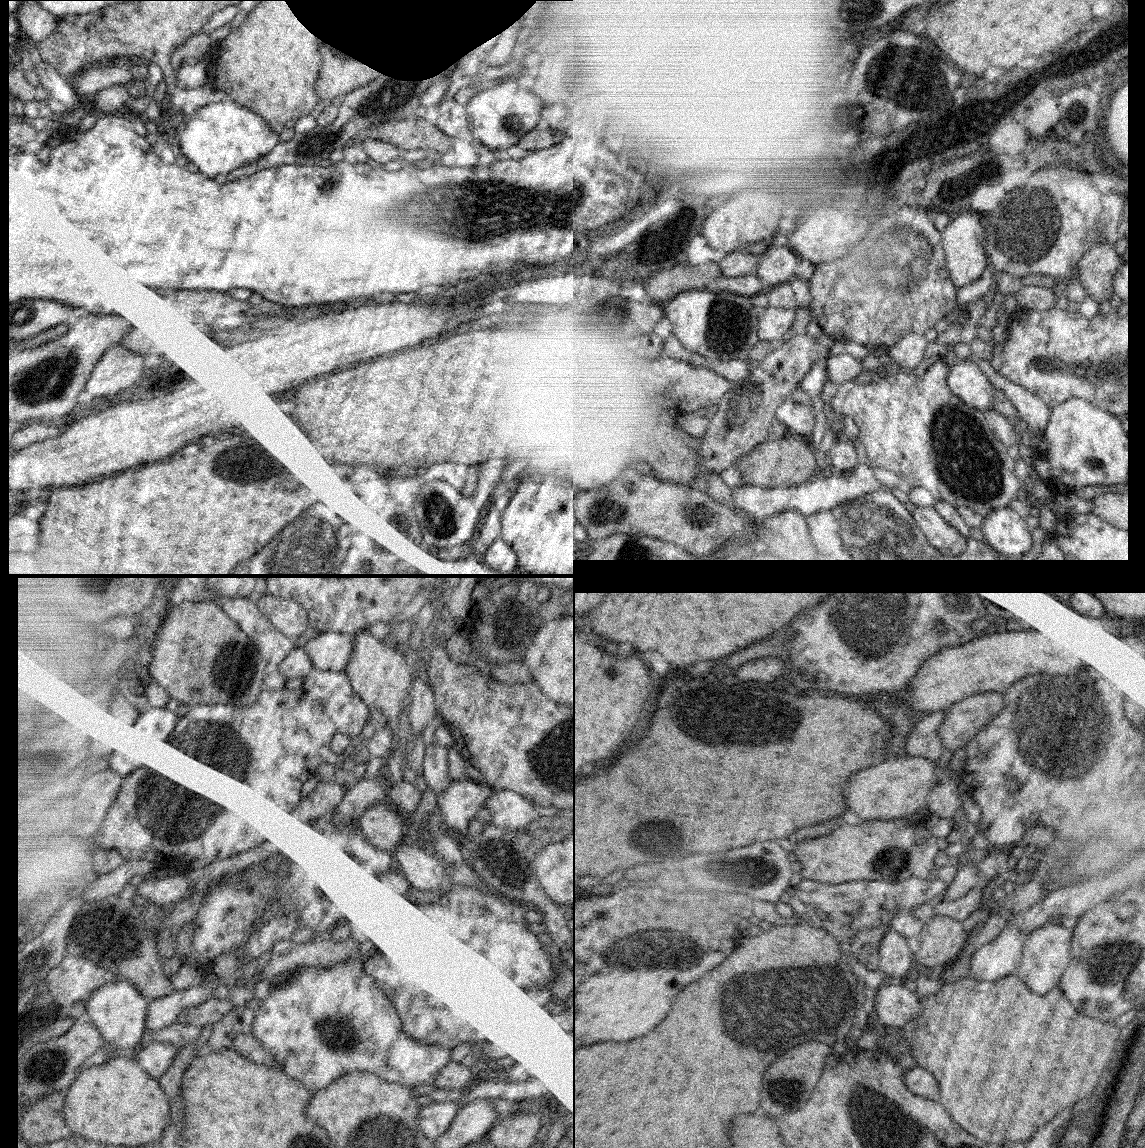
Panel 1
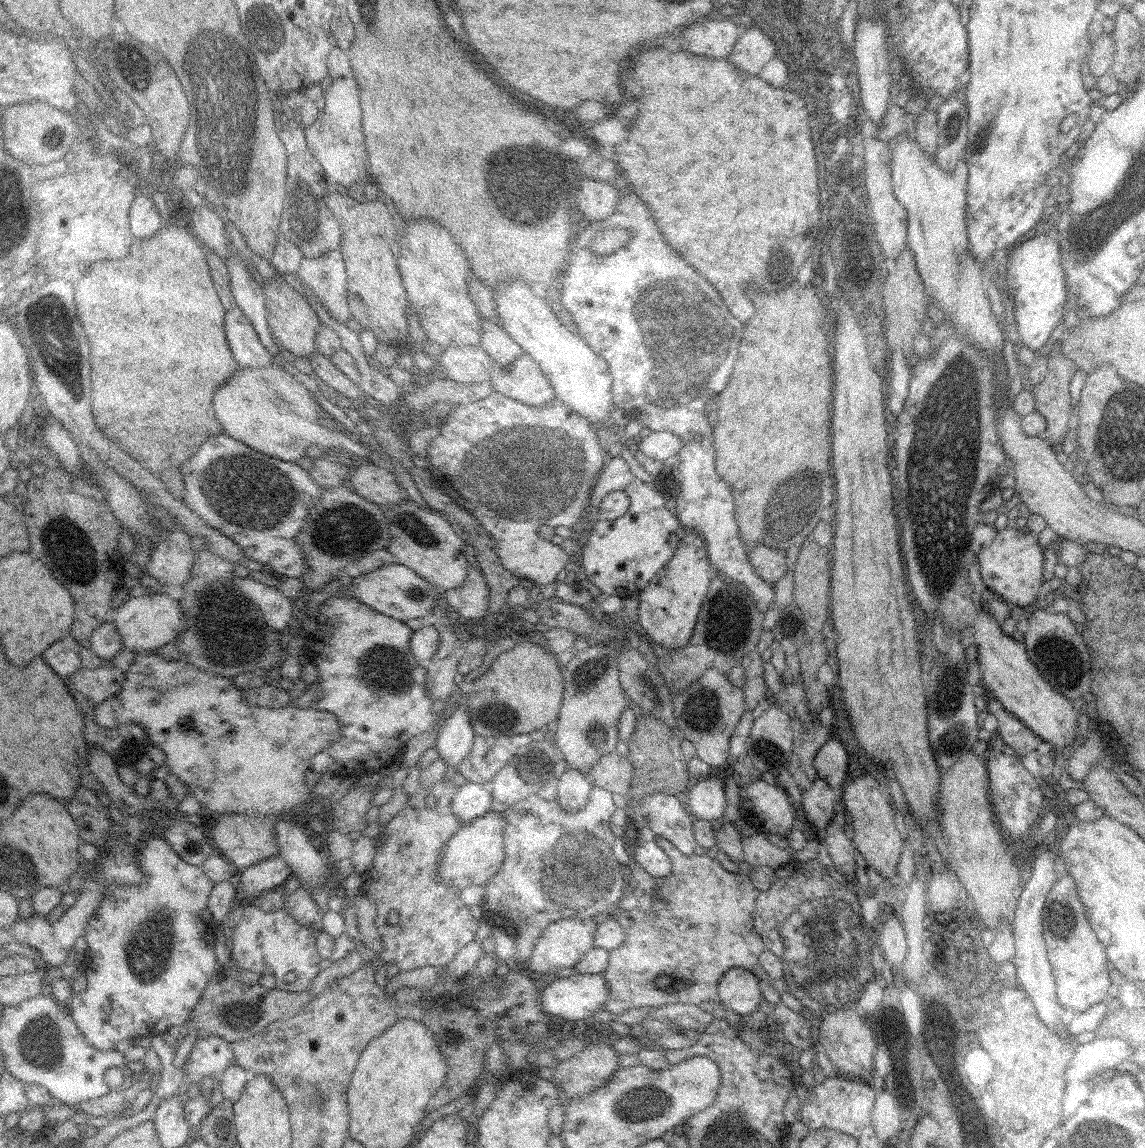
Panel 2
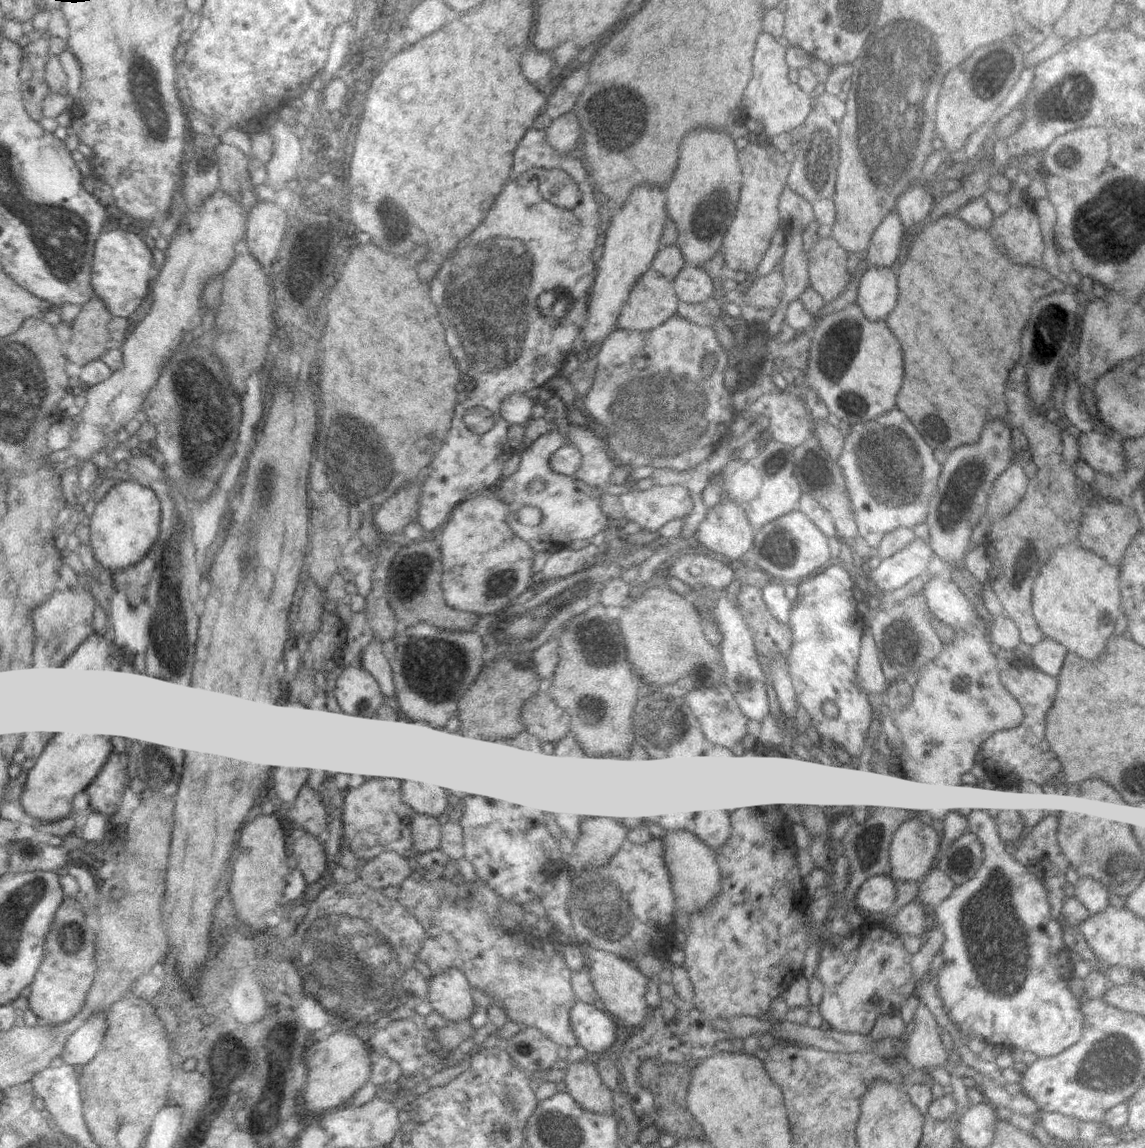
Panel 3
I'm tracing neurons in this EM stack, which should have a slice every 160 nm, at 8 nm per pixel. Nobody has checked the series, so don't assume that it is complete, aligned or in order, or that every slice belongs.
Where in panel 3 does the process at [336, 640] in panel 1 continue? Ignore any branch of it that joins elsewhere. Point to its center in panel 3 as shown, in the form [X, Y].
[712, 825]

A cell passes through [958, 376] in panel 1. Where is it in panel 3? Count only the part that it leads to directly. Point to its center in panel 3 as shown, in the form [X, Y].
[450, 995]

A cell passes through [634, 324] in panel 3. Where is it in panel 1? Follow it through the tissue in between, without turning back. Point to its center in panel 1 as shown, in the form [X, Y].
[965, 720]

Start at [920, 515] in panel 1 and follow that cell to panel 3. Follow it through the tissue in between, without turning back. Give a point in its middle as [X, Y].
[620, 986]

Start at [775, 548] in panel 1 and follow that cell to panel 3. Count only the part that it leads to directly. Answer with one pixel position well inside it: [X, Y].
[546, 723]

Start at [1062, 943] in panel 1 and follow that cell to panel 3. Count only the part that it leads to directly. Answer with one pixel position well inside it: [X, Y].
[855, 368]

